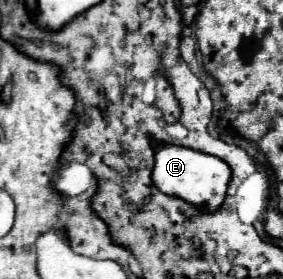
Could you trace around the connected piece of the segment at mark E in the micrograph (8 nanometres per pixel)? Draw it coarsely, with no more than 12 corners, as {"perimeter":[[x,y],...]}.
{"perimeter":[[153,145],[153,185],[215,211],[231,169],[219,157]]}

